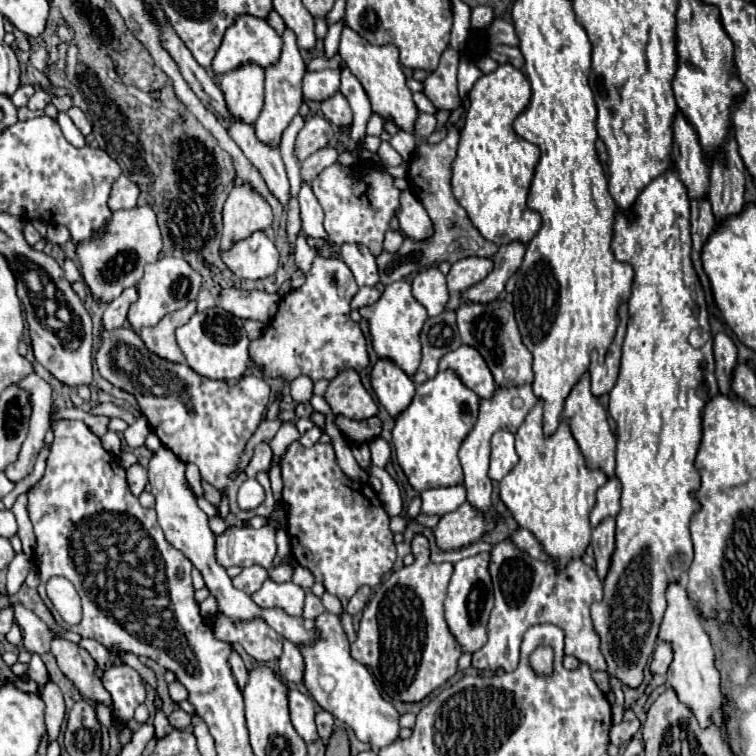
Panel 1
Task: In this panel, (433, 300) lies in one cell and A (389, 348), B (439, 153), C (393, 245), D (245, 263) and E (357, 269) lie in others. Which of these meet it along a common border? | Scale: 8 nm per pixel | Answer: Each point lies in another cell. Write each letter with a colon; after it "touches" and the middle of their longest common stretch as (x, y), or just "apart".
A: touches (417, 299)
B: touches (422, 269)
C: apart
D: apart
E: apart

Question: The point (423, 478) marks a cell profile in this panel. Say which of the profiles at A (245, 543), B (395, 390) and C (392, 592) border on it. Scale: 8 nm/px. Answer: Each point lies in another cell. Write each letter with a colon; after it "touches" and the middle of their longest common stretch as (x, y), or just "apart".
A: apart
B: touches (409, 404)
C: apart

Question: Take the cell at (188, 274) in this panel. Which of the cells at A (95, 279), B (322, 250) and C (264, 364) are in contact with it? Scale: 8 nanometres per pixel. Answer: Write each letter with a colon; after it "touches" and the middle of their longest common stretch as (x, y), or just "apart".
A: touches (144, 267)
B: apart
C: apart

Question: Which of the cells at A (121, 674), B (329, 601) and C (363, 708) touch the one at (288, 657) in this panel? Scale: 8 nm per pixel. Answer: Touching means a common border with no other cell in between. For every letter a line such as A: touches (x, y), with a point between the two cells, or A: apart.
A: apart
B: apart
C: touches (303, 664)

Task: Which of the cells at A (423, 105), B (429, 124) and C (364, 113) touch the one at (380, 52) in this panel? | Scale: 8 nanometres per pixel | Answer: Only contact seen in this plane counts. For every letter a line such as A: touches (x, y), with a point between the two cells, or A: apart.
A: touches (414, 103)
B: touches (415, 122)
C: touches (361, 87)

